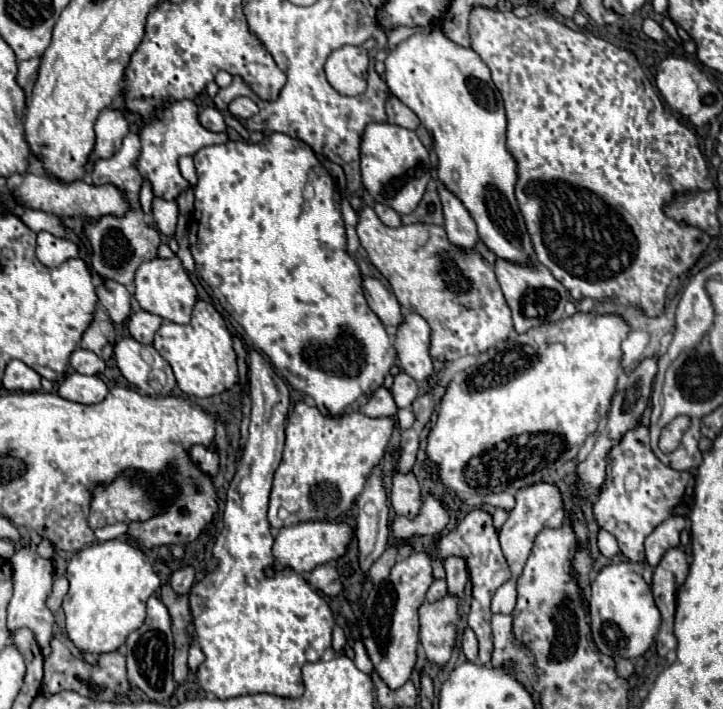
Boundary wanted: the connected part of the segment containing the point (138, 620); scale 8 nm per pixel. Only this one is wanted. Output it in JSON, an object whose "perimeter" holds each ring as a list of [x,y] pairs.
{"perimeter":[[[105,541],[83,547],[67,565],[69,591],[63,599],[67,637],[81,651],[107,653],[119,649],[127,635],[145,621],[145,601],[159,589],[161,579],[147,555],[127,541]]]}

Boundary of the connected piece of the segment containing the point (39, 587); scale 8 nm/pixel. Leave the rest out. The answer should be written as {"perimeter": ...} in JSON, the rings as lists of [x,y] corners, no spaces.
{"perimeter":[[[21,547],[13,553],[9,559],[13,569],[13,597],[7,605],[7,627],[11,631],[17,631],[21,627],[29,627],[35,633],[35,639],[41,649],[49,645],[51,641],[51,629],[53,629],[53,615],[45,605],[45,599],[53,585],[53,563],[49,559],[43,559],[35,549]]]}

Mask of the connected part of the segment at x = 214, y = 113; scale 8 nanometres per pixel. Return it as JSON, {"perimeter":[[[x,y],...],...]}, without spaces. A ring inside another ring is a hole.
{"perimeter":[[[207,107],[207,109],[203,109],[201,115],[199,115],[199,121],[201,121],[201,125],[203,125],[205,129],[209,129],[209,131],[215,131],[215,133],[225,131],[223,115],[221,115],[215,107]]]}

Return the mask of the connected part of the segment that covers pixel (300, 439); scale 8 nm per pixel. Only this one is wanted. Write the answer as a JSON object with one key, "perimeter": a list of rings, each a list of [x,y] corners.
{"perimeter":[[[305,401],[295,403],[287,419],[285,451],[275,471],[269,499],[267,517],[271,527],[281,529],[301,521],[331,521],[341,517],[363,491],[367,475],[383,459],[393,427],[393,417],[371,419],[361,411],[343,417],[325,417]]]}

